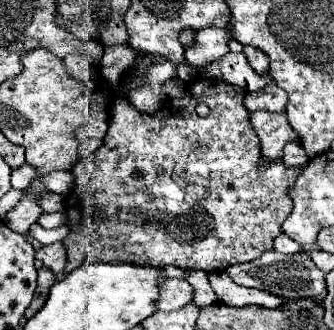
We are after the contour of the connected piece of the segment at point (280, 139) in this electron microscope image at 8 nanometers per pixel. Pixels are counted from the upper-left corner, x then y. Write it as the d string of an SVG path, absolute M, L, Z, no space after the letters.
M255 111L255 113L251 113L251 125L255 127L255 131L261 139L263 155L267 155L267 159L283 157L283 145L289 141L299 141L299 137L291 129L285 113L271 115L265 111Z

